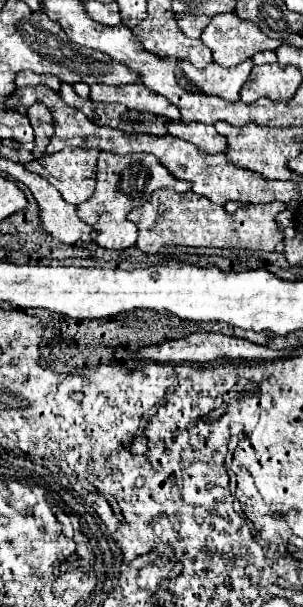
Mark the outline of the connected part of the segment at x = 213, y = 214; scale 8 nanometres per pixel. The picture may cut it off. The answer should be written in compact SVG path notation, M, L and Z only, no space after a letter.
M158 189L146 203L134 207L128 217L138 227L136 247L144 253L156 255L170 247L216 247L216 249L252 249L276 251L282 243L282 231L274 221L276 213L286 205L274 201L266 205L246 205L236 213L226 213L224 207L214 205L196 193L178 193L174 189Z

